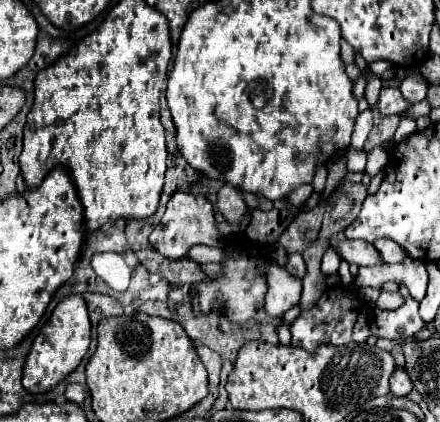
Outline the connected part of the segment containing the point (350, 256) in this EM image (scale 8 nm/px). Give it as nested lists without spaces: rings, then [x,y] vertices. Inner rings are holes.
[[[341,240],[337,242],[337,246],[331,244],[331,248],[349,264],[357,264],[357,266],[365,266],[365,264],[375,264],[375,262],[383,262],[375,250],[373,244],[365,242],[365,240]]]

